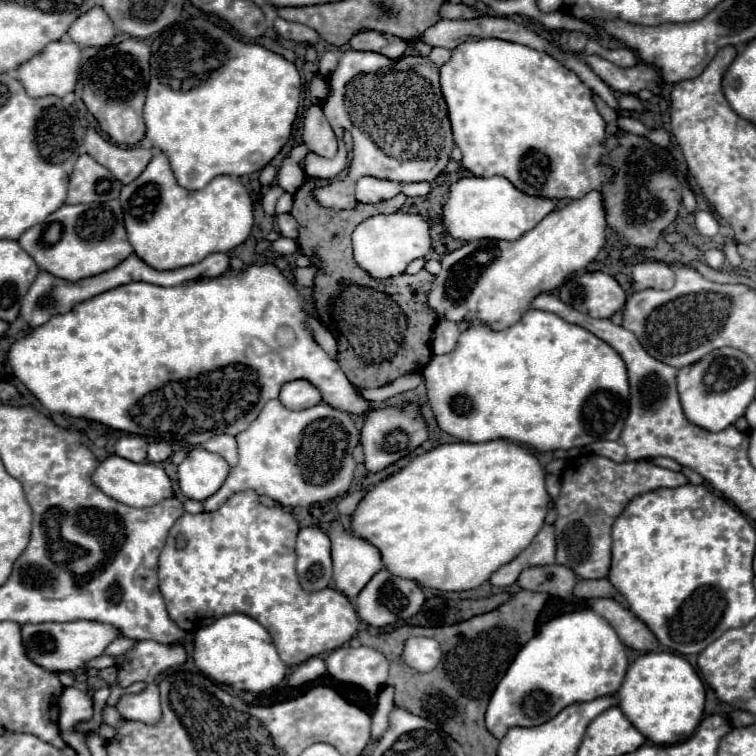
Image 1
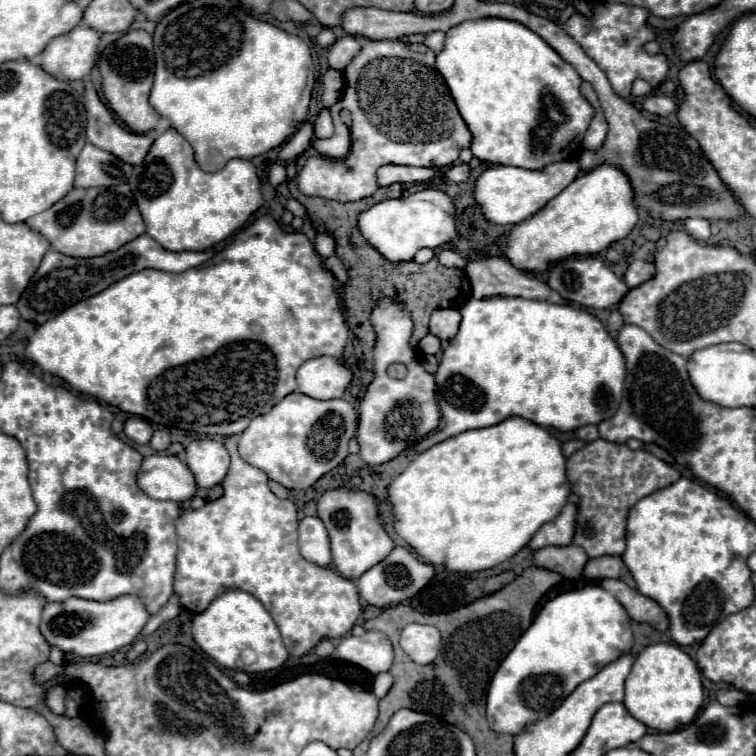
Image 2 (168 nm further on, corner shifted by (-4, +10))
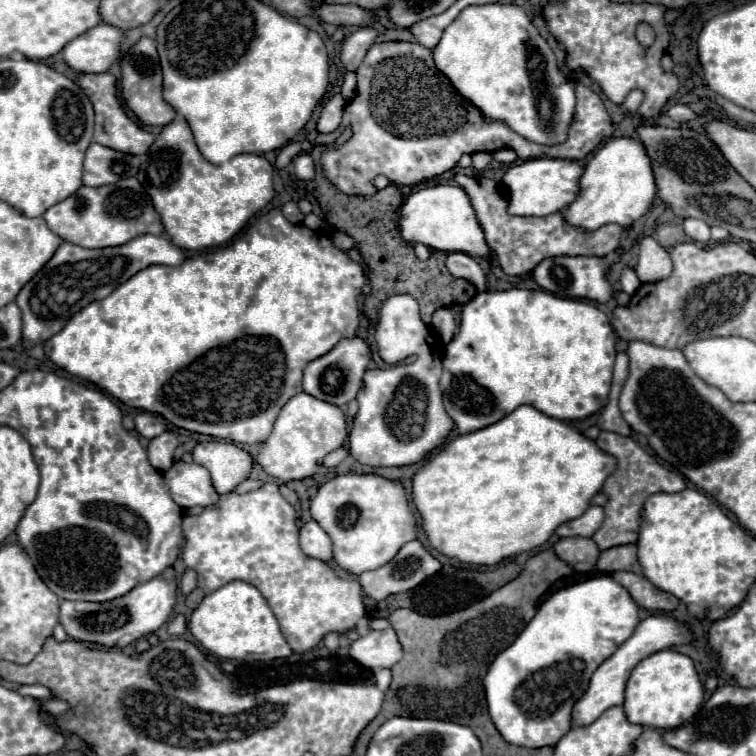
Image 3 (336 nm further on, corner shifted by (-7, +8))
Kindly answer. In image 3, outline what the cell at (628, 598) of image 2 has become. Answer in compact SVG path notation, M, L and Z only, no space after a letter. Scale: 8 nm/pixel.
M620 570L620 572L612 574L612 578L630 592L630 596L634 598L634 602L636 602L640 608L672 612L672 610L676 610L676 606L678 606L678 598L676 598L676 596L658 590L656 586L652 586L650 580L638 576L638 574L634 574L634 572Z

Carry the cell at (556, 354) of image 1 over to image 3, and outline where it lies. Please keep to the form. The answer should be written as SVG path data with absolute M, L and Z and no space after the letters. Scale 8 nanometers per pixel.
M512 288L506 292L480 292L470 302L466 302L462 306L460 330L446 344L446 350L444 350L444 374L440 380L440 388L444 392L446 412L456 422L456 428L460 434L468 434L468 432L486 428L486 426L502 420L506 414L510 414L512 410L516 410L522 404L530 404L536 410L544 412L546 416L552 416L558 420L582 420L582 418L598 412L600 408L604 408L608 402L608 392L610 392L610 384L612 384L612 368L614 368L614 358L616 358L614 344L616 344L616 334L614 334L612 326L608 324L608 316L602 310L598 310L594 304L588 304L582 300L572 300L572 298L558 298L544 290L526 290L526 288Z

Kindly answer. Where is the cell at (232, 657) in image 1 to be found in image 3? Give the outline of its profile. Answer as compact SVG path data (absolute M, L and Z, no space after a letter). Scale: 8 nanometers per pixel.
M244 580L228 582L204 596L190 616L190 632L206 650L222 660L274 660L292 654L266 598Z

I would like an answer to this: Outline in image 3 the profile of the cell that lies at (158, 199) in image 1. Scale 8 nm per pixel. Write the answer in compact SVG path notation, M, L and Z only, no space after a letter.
M184 118L166 124L142 158L138 180L150 194L170 240L184 250L204 250L232 240L274 196L272 164L258 154L240 154L216 166L200 154Z

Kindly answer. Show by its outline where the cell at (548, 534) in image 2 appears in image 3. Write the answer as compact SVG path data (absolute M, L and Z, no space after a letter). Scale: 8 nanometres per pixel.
M590 506L580 518L570 520L570 522L564 522L556 530L556 534L560 538L570 538L570 536L590 538L602 526L602 520L604 520L604 508L602 506Z

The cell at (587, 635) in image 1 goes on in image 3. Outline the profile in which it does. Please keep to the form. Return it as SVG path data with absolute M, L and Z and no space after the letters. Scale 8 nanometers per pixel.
M600 574L550 594L522 634L490 662L484 676L488 712L502 738L514 746L554 746L572 728L572 708L586 692L594 670L628 640L638 626L638 606L610 574Z

